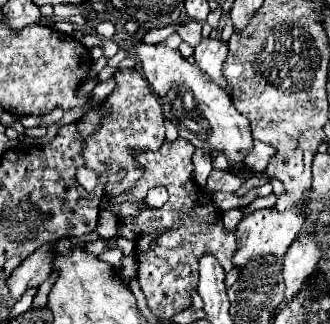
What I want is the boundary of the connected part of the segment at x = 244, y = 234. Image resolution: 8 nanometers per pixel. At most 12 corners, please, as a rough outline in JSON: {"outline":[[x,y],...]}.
{"outline":[[260,209],[236,227],[236,269],[284,257],[302,227],[300,209]]}

